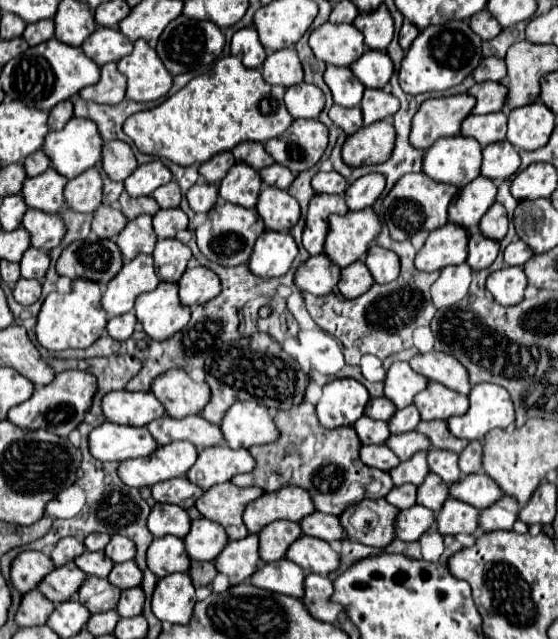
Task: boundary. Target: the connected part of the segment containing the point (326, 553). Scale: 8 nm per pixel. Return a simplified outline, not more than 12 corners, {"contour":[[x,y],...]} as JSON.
{"contour":[[301,535],[287,559],[305,571],[327,575],[339,567],[329,543]]}

